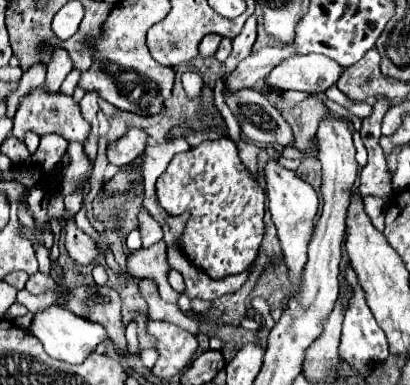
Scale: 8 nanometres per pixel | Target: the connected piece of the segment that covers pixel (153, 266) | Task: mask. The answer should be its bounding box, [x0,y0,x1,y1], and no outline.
[126,242,180,302]

